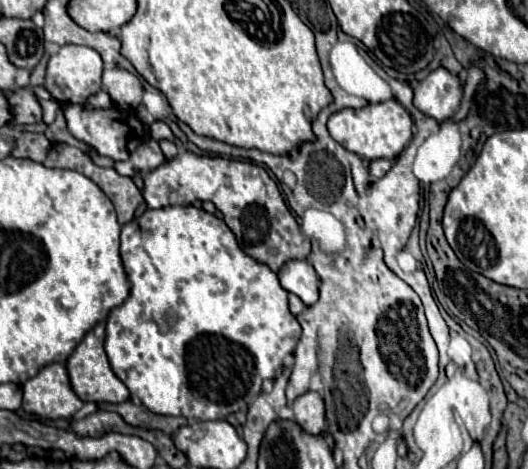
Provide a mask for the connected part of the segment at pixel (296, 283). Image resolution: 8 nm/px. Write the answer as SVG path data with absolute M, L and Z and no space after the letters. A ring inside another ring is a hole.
M288 261L278 271L280 285L288 291L298 295L306 305L318 301L318 275L308 261Z

